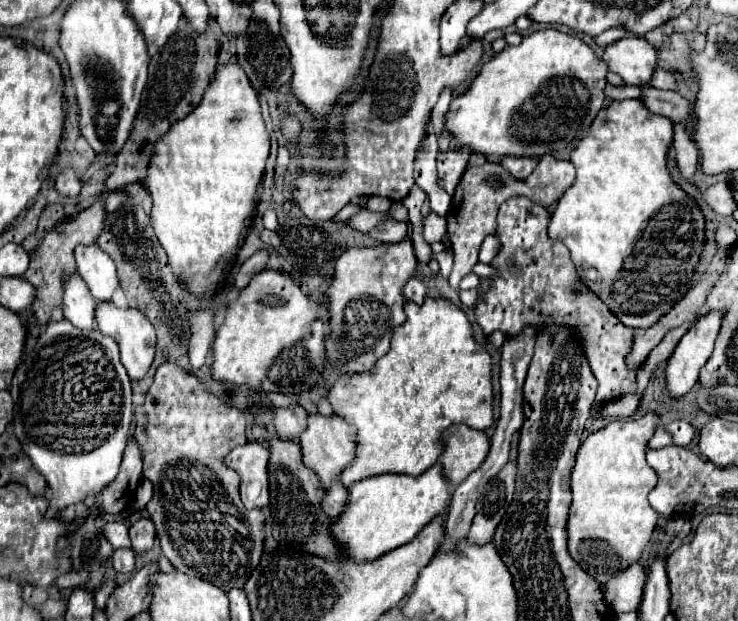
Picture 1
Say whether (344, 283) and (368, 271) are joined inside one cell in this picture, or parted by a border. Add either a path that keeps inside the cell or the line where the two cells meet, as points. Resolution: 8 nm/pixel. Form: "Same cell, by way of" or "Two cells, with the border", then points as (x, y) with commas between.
Same cell, by way of (358, 285)

